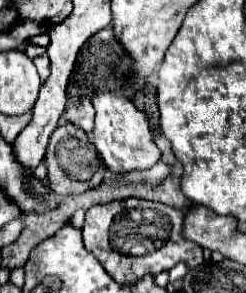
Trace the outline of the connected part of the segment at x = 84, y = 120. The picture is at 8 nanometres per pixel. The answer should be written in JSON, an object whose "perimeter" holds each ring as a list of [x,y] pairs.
{"perimeter":[[[82,98],[80,104],[68,106],[66,112],[64,112],[64,118],[68,122],[76,124],[78,128],[82,128],[86,134],[90,134],[92,126],[94,126],[94,108],[92,108],[90,98]]]}

